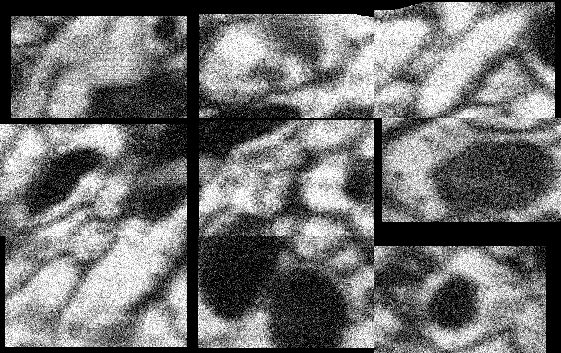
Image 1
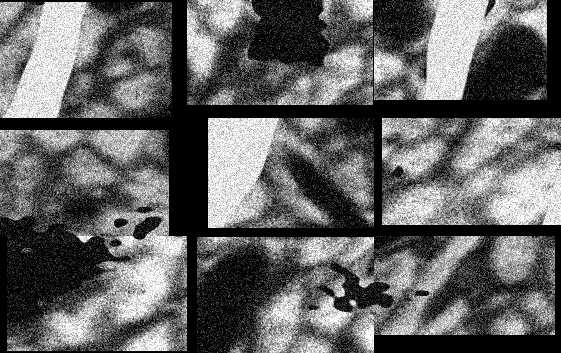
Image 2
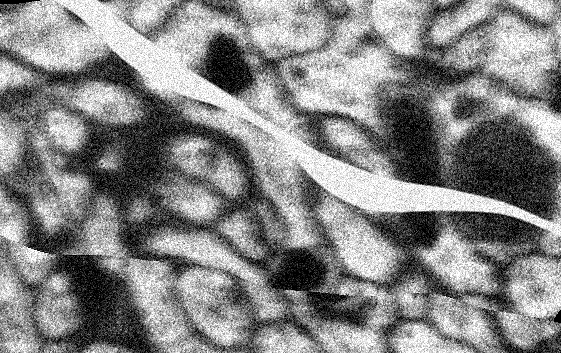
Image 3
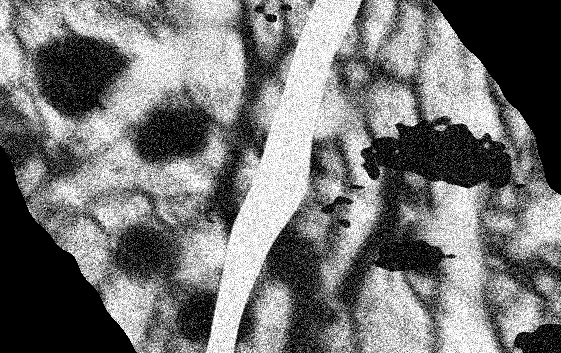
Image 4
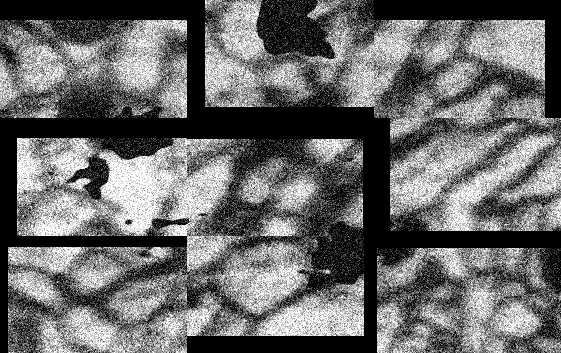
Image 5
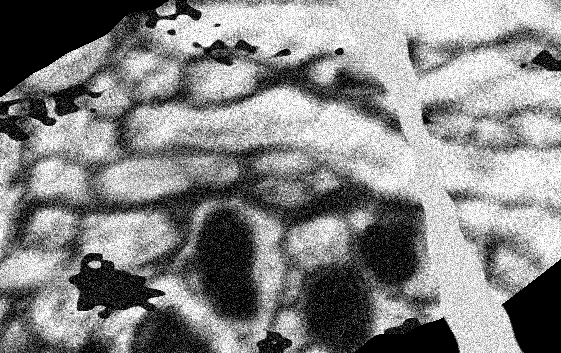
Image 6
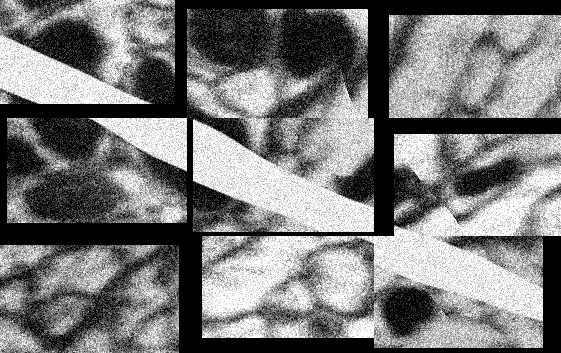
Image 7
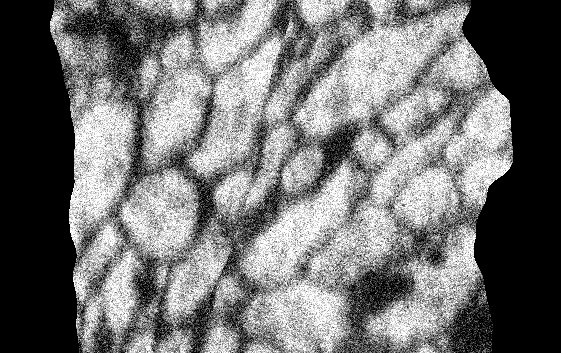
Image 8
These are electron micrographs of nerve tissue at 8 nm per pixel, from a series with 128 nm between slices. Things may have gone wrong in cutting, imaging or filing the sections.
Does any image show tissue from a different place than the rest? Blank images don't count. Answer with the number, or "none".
none

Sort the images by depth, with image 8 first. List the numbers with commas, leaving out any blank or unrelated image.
8, 5, 4, 6, 7, 1, 2, 3

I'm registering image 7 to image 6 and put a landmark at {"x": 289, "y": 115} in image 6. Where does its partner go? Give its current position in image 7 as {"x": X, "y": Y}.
{"x": 346, "y": 182}

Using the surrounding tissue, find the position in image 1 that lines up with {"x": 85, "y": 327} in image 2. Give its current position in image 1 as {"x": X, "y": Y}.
{"x": 469, "y": 134}

